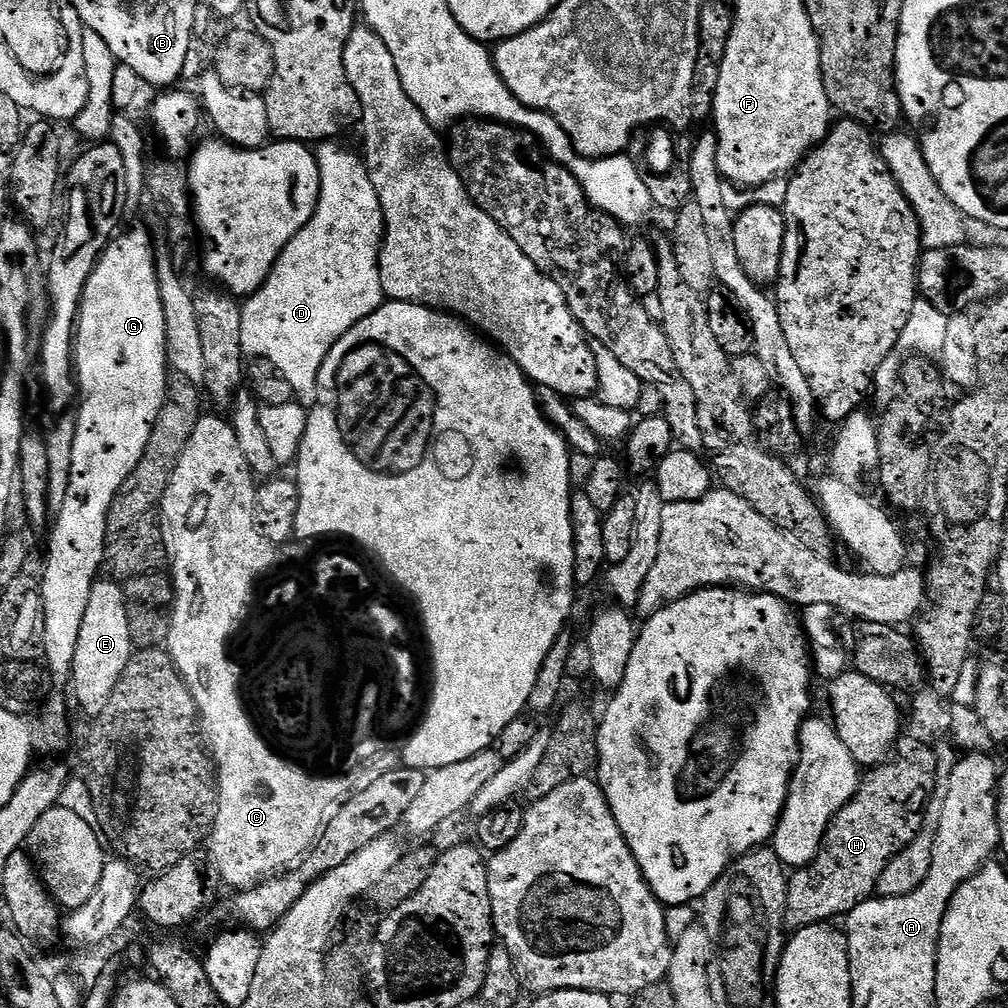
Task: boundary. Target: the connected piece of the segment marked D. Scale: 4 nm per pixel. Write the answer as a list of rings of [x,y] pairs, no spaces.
[[[320,142],[314,148],[316,161],[320,167],[320,201],[316,212],[294,234],[294,238],[284,247],[276,259],[272,273],[266,282],[243,301],[242,346],[245,357],[269,360],[286,374],[292,395],[299,403],[311,406],[316,403],[316,379],[322,370],[326,354],[362,318],[374,314],[386,297],[380,277],[380,245],[384,243],[384,211],[370,182],[367,163],[356,156],[340,142]]]

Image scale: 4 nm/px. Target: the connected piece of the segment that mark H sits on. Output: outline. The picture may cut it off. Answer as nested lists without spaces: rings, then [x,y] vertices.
[[[904,734],[897,740],[889,759],[863,773],[854,798],[850,798],[850,802],[846,802],[846,806],[830,822],[818,854],[805,868],[797,868],[788,876],[784,923],[789,929],[832,922],[835,916],[847,917],[854,906],[873,899],[878,878],[882,878],[882,870],[886,870],[893,858],[910,842],[914,842],[922,830],[928,804],[936,795],[937,770],[935,747]]]

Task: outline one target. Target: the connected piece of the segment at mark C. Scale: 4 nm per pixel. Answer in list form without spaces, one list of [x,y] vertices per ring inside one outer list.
[[[204,414],[194,427],[186,448],[182,450],[158,505],[164,539],[170,549],[172,588],[176,592],[166,651],[176,663],[184,685],[194,698],[196,710],[200,713],[202,732],[216,765],[216,820],[208,833],[206,849],[215,875],[219,879],[221,876],[232,890],[256,888],[265,880],[299,865],[320,839],[330,813],[345,799],[344,785],[341,783],[317,783],[304,779],[304,776],[292,772],[278,760],[273,760],[253,735],[236,703],[235,679],[224,659],[224,640],[236,620],[239,620],[243,603],[251,602],[248,588],[257,588],[257,579],[271,570],[277,552],[256,526],[257,487],[257,477],[238,447],[238,434],[234,434],[231,423],[225,417],[223,420],[220,416]]]

